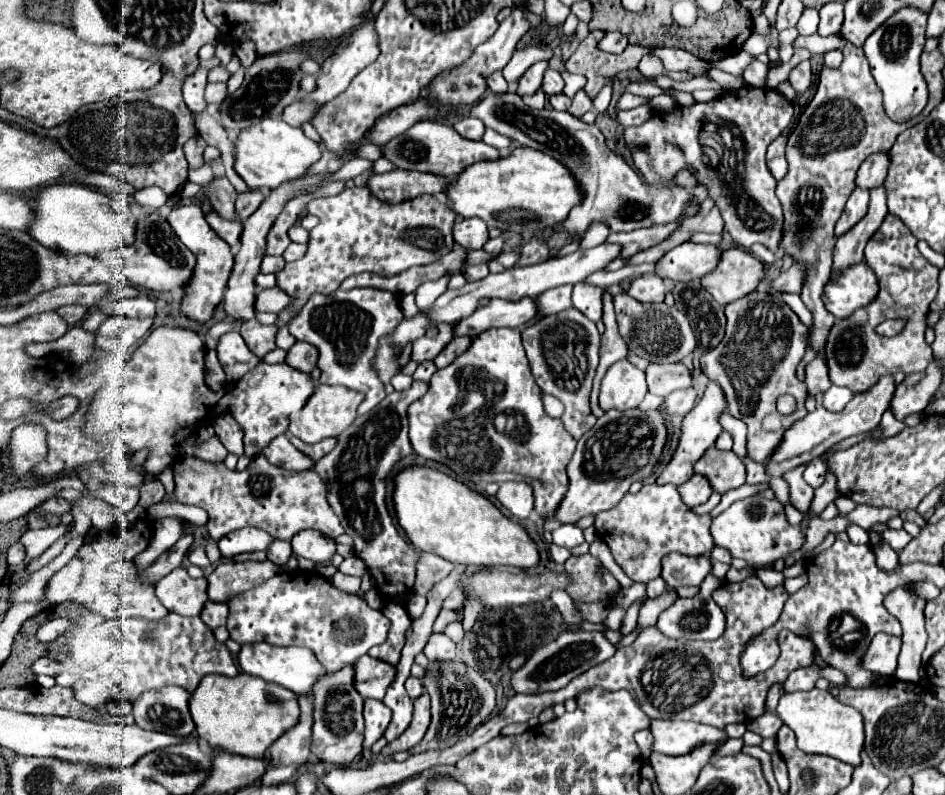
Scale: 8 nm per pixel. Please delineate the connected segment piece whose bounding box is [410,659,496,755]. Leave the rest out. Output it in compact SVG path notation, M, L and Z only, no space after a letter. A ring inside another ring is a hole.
M452 659L442 663L428 663L426 675L422 677L422 685L432 699L432 723L424 735L424 739L410 749L410 753L424 753L430 749L452 747L452 743L470 735L480 723L484 723L496 707L496 693L488 679L484 679L470 665Z

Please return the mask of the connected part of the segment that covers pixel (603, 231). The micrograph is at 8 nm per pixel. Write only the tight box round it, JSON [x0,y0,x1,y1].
[580,223,608,249]

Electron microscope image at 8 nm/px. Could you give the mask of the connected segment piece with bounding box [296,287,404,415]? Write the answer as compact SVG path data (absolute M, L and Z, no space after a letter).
M360 287L350 291L334 291L328 297L320 293L312 295L312 299L308 299L308 303L300 309L300 315L296 315L296 339L318 347L318 367L322 369L318 379L320 383L344 385L366 395L358 407L358 415L364 415L386 397L382 381L372 371L378 339L386 333L392 333L402 319L404 315L400 309L400 299L390 291Z

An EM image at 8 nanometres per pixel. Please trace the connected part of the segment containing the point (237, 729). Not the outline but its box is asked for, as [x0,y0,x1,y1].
[190,673,300,759]

